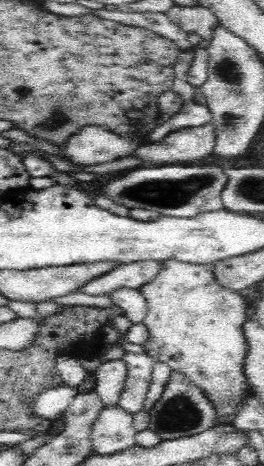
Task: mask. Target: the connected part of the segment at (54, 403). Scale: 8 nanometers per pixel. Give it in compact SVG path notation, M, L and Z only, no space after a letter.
M62 385L44 390L36 398L34 413L44 419L56 421L63 418L65 409L72 403L72 400L80 395L77 387Z

